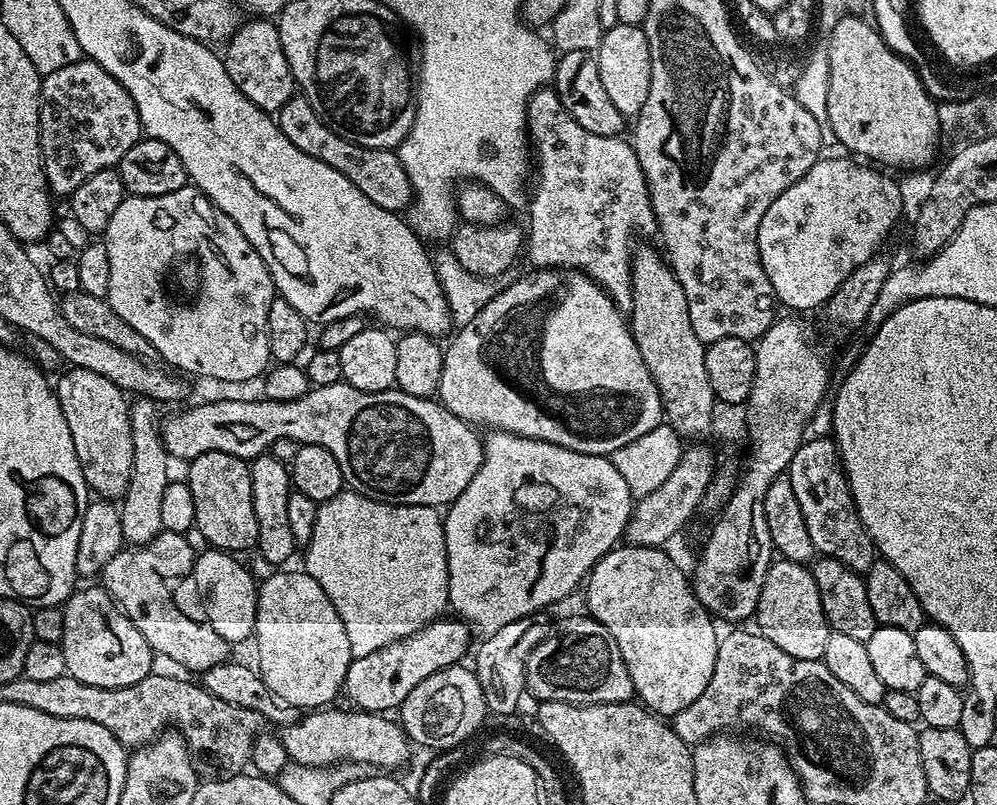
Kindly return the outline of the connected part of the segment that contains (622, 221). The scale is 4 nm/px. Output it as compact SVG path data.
M552 86L537 88L535 94L528 100L528 134L530 137L530 148L534 153L534 180L536 176L536 185L533 188L531 185L530 195L526 200L528 216L532 219L528 224L528 232L526 228L526 256L528 252L528 260L532 263L531 267L533 269L576 268L578 271L586 273L595 284L599 284L607 292L609 298L616 303L617 308L621 310L631 309L632 257L634 255L632 239L635 238L636 232L648 232L656 228L656 215L652 209L652 199L648 193L648 184L644 181L642 166L638 162L636 151L632 149L632 145L627 139L620 136L590 134L590 130L585 130L584 127L578 126L578 122L574 122L574 118L570 118L570 114L562 106L556 89Z

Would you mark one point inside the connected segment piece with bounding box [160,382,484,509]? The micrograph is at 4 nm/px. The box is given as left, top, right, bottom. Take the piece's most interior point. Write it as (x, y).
(390, 446)

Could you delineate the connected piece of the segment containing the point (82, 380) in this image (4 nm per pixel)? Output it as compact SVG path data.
M69 367L59 373L54 391L62 406L66 426L70 426L70 438L74 438L74 450L80 459L80 469L89 489L97 497L119 501L130 482L130 470L134 470L134 438L130 434L129 397L114 386L110 378L94 374L94 370Z

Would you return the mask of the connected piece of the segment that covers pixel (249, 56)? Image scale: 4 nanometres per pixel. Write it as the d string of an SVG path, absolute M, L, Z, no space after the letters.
M268 18L248 19L245 19L236 33L226 41L223 49L225 52L222 52L226 74L230 74L230 82L234 82L240 93L250 98L250 102L254 102L254 106L258 106L263 112L276 114L294 95L292 71L282 50L280 29Z

